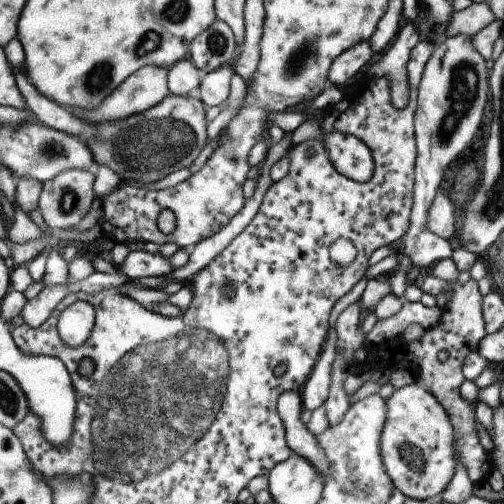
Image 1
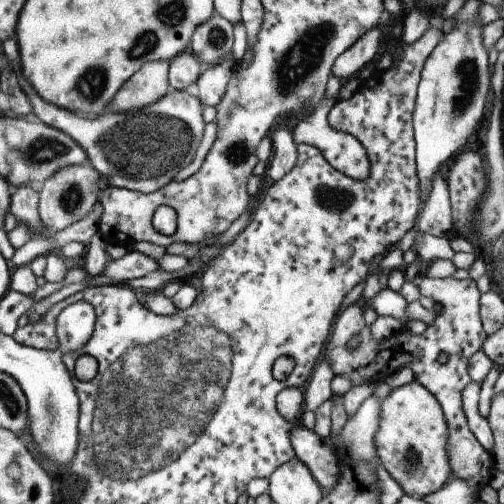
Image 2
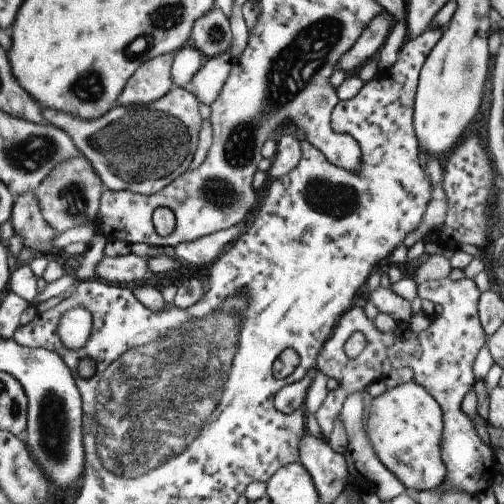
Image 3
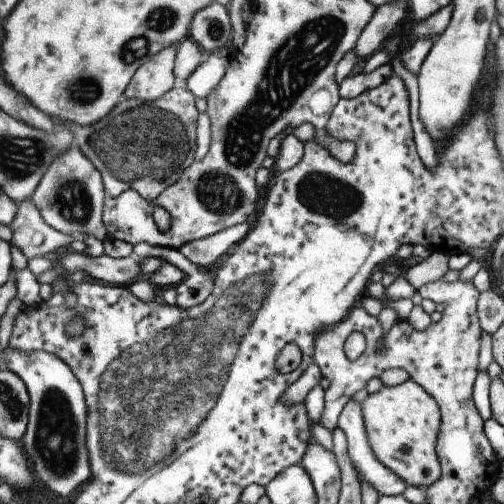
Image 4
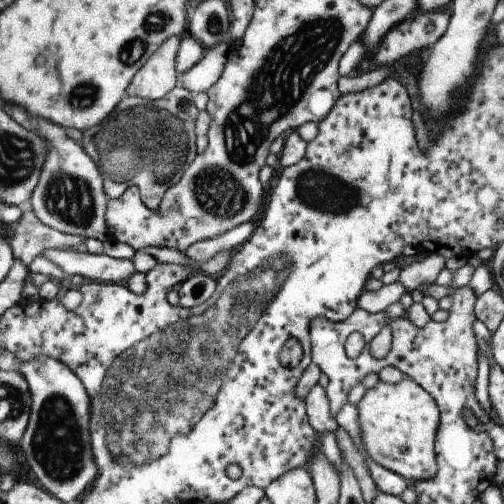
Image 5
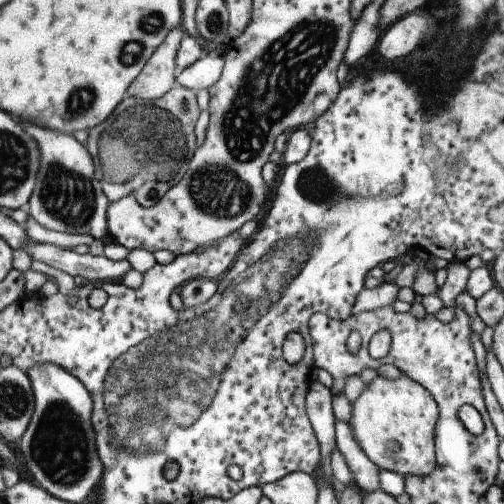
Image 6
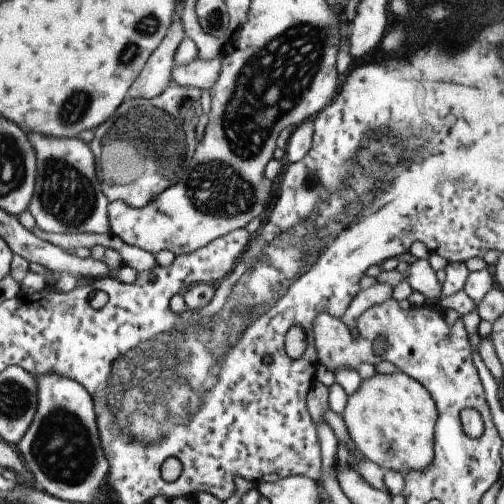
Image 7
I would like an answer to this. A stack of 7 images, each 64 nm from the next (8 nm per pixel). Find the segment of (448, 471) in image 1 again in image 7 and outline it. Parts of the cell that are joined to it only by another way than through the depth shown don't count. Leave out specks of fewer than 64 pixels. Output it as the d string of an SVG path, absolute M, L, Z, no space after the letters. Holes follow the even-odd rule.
M401 370L361 378L359 388L347 398L341 418L353 448L371 462L371 468L381 466L383 470L407 474L409 470L425 470L433 460L437 406L429 392Z

